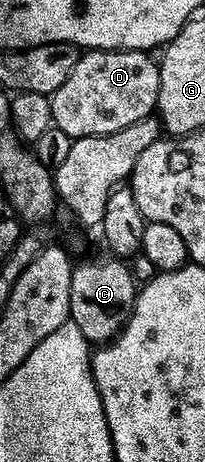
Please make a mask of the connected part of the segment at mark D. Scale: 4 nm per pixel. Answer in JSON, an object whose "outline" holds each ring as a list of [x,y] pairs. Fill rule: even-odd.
{"outline":[[[86,50],[64,86],[50,96],[53,127],[71,138],[107,136],[146,120],[158,107],[158,64],[142,50]]]}

